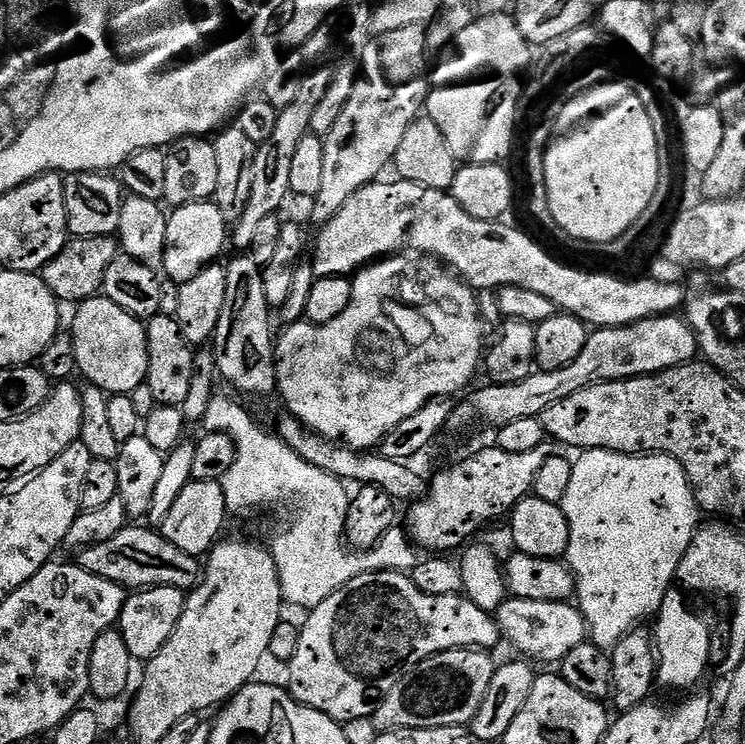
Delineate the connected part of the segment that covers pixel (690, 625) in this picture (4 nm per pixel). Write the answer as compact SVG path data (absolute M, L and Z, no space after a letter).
M672 588L668 589L668 593L666 594L666 598L660 604L660 611L656 613L654 617L654 623L656 623L656 628L654 627L654 643L656 645L656 679L659 681L661 685L665 684L668 688L688 688L684 690L692 690L696 683L699 682L700 679L703 678L704 675L709 675L710 669L708 666L708 655L710 654L710 650L712 649L712 636L710 634L706 634L706 625L700 624L700 620L696 620L696 616L692 616L692 612L688 612L688 608L684 608L684 599L681 596L676 596L675 590Z

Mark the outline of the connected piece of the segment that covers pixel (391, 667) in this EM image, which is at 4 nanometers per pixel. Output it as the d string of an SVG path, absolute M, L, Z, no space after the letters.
M371 572L370 574L362 574L358 578L354 578L354 582L346 582L346 586L342 586L342 590L330 594L330 598L326 598L326 602L322 602L317 608L311 609L307 616L308 621L305 622L304 629L301 630L300 637L296 640L296 649L292 652L292 661L288 664L286 687L292 693L292 697L300 704L310 706L337 722L374 715L376 713L376 705L384 699L384 696L390 690L394 690L394 686L398 683L398 678L402 678L410 669L418 666L418 662L422 662L434 654L445 652L446 650L454 650L455 648L492 650L495 649L495 644L501 643L502 640L500 628L496 624L496 617L493 613L474 606L474 602L463 594L458 596L422 594L422 590L418 590L418 586L414 586L411 575L403 572Z

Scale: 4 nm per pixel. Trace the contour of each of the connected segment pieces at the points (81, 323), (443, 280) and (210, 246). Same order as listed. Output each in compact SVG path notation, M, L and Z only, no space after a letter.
M103 294L79 301L70 331L74 338L76 371L87 383L114 396L126 396L148 379L148 343L146 324L134 314L122 310L118 302L110 302Z
M404 254L389 256L385 259L369 264L367 268L361 268L359 272L351 277L352 293L350 294L350 306L334 322L325 324L309 324L301 322L289 324L283 329L284 333L279 333L275 341L276 350L276 387L278 396L284 399L284 404L289 413L297 416L310 430L314 430L319 436L324 436L328 440L335 440L337 444L345 444L348 448L357 450L372 450L379 446L382 441L398 426L398 422L406 422L410 414L418 414L422 406L431 400L455 397L455 392L460 392L476 376L476 371L481 371L482 357L486 352L486 340L484 344L484 332L486 325L476 301L477 293L469 288L459 276L453 274L445 268L439 260L431 258L421 259L421 264L415 264L415 259Z
M214 202L207 204L191 204L181 208L173 208L167 213L164 233L166 234L166 250L162 272L169 276L176 286L190 282L207 264L217 263L224 252L224 244L230 240L230 221L222 218L222 210Z

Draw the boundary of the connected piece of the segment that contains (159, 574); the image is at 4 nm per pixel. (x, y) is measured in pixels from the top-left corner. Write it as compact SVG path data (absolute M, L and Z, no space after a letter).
M125 526L109 538L107 542L98 542L75 553L74 563L90 574L98 574L98 578L106 578L115 584L121 584L126 590L142 588L182 588L191 590L200 583L202 564L199 559L182 550L178 546L170 546L159 531L151 527L132 528Z

